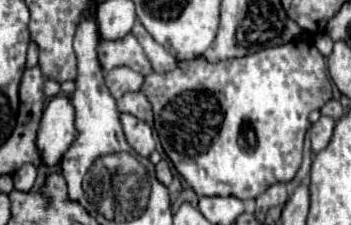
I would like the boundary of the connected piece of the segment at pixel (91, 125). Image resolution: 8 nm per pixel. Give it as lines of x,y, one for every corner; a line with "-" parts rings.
86,16
80,22
76,36
74,36
74,50
76,50
76,58
78,58
78,78
76,78
76,90
74,90
70,102
74,106
74,126
76,126
78,136
60,160
62,176
68,182
70,198
78,200
86,208
88,208
88,200
82,190
82,180
84,180
84,174
88,172
88,168
98,158
118,154
118,152
132,152
132,148
128,148
128,142
126,142
122,126
120,126
120,114
116,108
116,100
112,98
112,94
108,92
108,88
104,84
102,66
96,56
96,44
98,44
98,26
90,16

